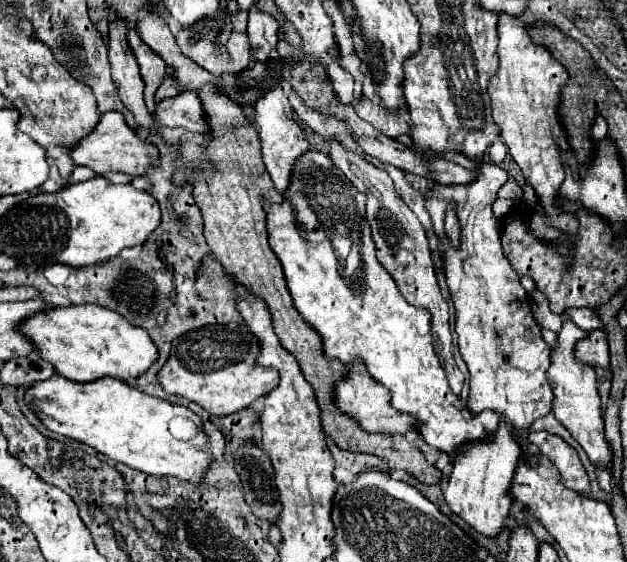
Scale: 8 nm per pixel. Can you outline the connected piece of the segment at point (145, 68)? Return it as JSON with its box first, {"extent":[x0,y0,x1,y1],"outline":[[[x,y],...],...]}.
{"extent":[128,30,166,112],"outline":[[[128,30],[128,44],[140,66],[140,76],[146,84],[146,90],[144,90],[146,106],[150,108],[150,112],[154,112],[154,106],[156,106],[154,94],[166,76],[166,64],[164,64],[164,60],[160,60],[160,56],[152,54],[152,50],[146,44],[142,44],[140,36],[136,36],[136,32],[132,32],[132,30]]]}

